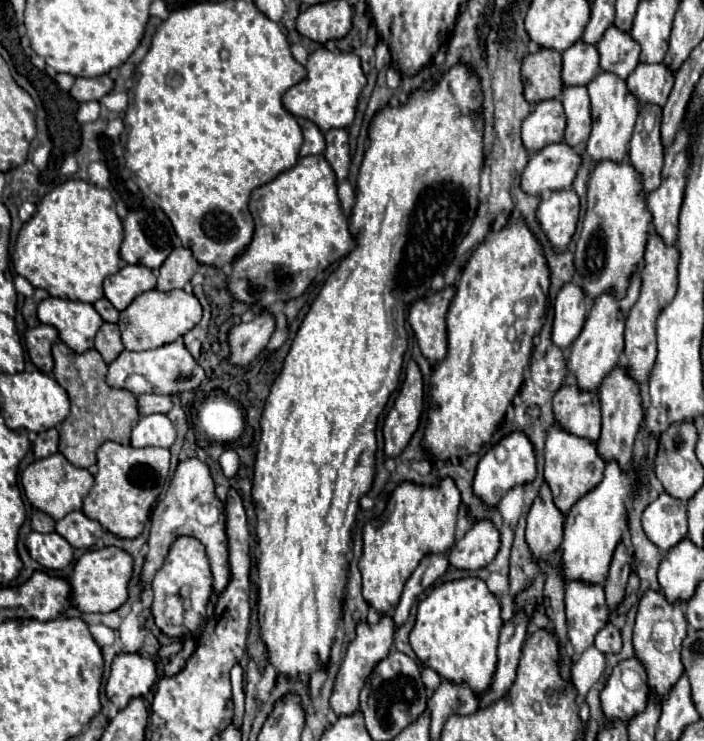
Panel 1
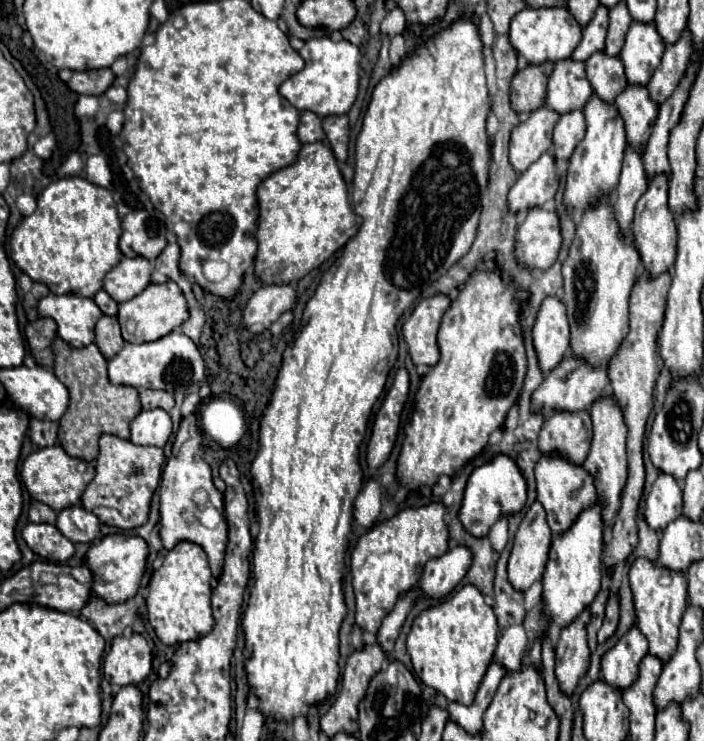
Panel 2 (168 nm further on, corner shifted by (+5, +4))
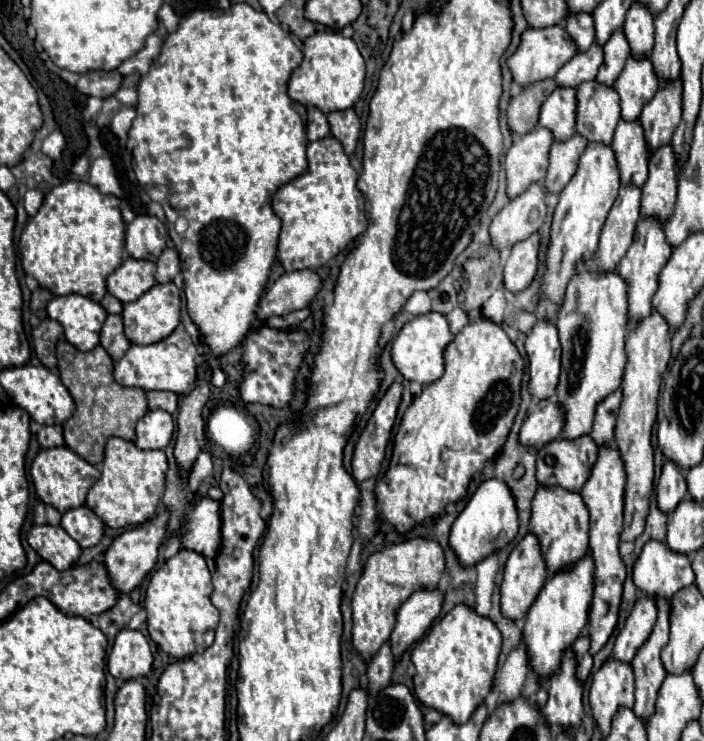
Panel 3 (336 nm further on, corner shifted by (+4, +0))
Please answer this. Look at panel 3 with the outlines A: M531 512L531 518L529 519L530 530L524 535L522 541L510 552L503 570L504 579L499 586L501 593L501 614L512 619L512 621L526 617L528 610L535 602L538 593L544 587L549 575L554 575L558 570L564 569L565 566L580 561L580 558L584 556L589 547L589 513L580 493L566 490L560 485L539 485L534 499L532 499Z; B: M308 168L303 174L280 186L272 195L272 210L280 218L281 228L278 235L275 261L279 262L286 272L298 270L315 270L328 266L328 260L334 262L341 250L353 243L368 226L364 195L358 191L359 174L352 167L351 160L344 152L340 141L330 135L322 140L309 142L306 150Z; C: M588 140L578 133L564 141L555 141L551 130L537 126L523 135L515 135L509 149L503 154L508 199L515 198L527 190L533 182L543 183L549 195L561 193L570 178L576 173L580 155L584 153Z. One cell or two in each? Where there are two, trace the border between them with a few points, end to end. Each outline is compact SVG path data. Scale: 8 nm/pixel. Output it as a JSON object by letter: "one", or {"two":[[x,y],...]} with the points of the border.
{"A":{"two":[[530,529],[539,542],[540,553],[549,574]]},"B":"one","C":{"two":[[554,140],[549,148],[548,165],[543,182]]}}

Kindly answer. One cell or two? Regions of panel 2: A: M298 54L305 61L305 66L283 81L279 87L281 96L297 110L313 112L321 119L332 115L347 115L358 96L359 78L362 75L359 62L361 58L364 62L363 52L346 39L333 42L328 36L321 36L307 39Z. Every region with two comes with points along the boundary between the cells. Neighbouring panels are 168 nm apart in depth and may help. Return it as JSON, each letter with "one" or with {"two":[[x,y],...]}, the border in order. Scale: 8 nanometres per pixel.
{"A":"one"}

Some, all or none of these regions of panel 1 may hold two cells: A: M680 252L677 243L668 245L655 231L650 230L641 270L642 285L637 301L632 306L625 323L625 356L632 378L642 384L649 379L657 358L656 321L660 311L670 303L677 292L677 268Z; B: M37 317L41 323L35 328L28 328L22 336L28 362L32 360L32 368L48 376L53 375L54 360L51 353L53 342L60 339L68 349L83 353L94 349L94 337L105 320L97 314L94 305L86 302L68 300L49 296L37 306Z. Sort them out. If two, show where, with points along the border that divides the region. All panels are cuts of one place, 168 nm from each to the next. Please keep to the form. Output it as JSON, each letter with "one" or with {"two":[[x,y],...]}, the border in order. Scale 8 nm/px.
{"A":"one","B":{"two":[[41,323],[50,324],[57,331],[59,338]]}}

